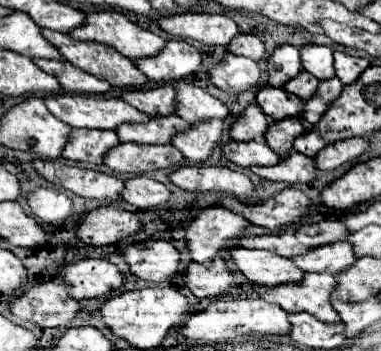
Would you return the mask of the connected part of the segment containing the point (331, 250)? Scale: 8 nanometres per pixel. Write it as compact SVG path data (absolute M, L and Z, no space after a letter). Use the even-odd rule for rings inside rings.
M348 241L326 243L318 249L312 249L292 259L292 263L306 273L332 273L332 275L348 269L352 261L356 261L356 257Z

